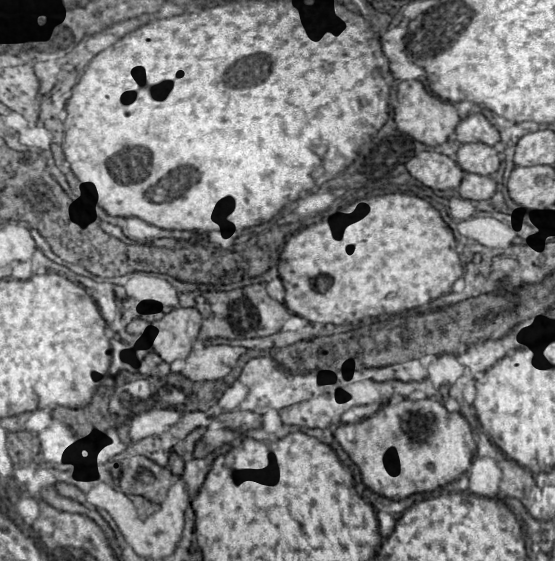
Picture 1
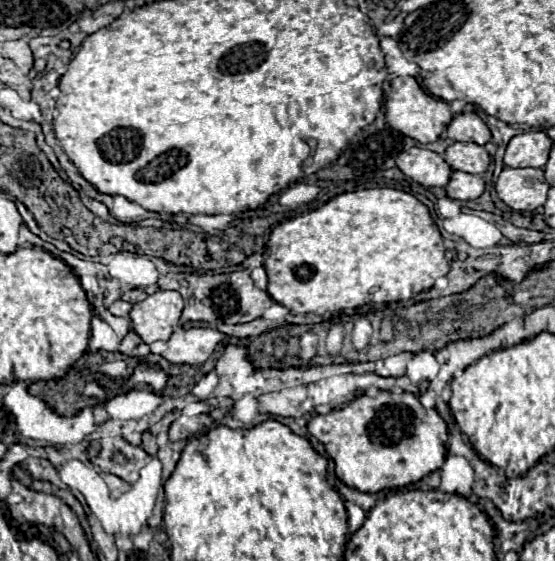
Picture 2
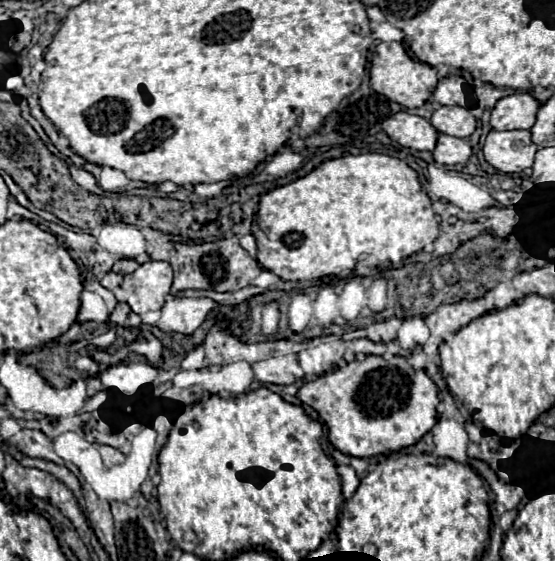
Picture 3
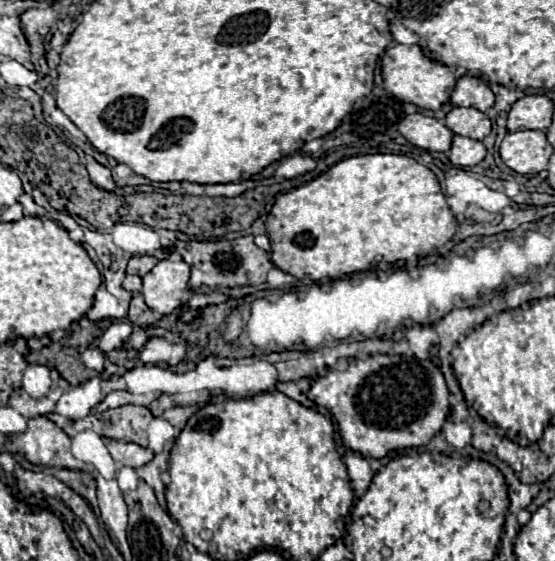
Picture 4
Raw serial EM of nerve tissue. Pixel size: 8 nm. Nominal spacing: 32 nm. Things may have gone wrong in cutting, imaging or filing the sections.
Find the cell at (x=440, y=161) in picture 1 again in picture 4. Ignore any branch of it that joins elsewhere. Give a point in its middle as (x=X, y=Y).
(x=427, y=133)

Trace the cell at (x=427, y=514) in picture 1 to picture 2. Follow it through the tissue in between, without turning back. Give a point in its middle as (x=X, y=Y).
(x=434, y=552)

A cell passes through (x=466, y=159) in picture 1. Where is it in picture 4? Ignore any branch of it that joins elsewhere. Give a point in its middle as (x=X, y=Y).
(x=469, y=122)

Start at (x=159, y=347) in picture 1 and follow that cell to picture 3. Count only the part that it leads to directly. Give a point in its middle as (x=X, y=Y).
(x=152, y=281)

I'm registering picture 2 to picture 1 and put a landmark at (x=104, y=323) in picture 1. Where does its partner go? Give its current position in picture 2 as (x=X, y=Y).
(x=86, y=303)

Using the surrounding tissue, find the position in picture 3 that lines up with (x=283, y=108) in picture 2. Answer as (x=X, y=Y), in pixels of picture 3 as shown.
(x=269, y=77)

